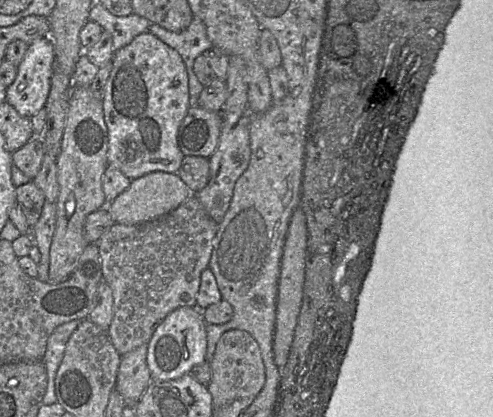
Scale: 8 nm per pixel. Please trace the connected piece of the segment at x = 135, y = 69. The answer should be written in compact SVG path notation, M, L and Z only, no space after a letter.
M147 31L115 51L102 103L108 131L108 165L115 166L131 180L156 171L178 172L184 157L178 146L178 130L190 101L186 68L181 56L173 48Z

